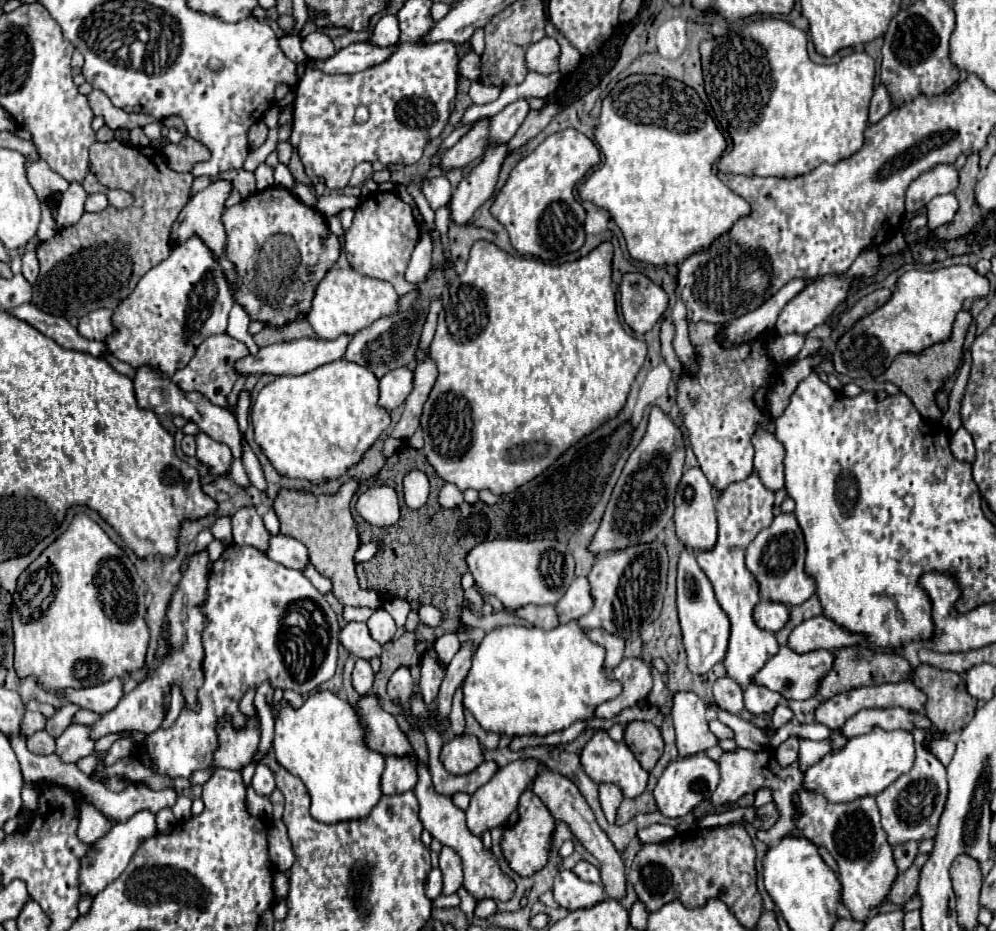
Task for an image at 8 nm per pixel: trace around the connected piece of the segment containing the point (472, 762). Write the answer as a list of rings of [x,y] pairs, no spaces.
[[[473,735],[449,739],[441,749],[441,763],[453,775],[467,775],[485,761],[483,749]]]

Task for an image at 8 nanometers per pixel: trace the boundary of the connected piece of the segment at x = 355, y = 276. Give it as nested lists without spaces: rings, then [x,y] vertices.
[[[331,269],[317,287],[313,307],[307,315],[309,325],[315,329],[319,339],[335,339],[339,335],[355,335],[359,329],[375,323],[379,317],[395,313],[399,295],[387,281],[365,277],[353,269]]]

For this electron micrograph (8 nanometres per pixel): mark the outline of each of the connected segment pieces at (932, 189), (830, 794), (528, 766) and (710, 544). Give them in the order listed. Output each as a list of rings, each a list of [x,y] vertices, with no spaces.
[[[935,165],[927,173],[921,173],[907,189],[905,209],[909,213],[925,207],[935,195],[953,193],[959,185],[959,171],[955,165]]]
[[[875,727],[867,735],[859,735],[847,741],[845,749],[827,753],[819,763],[805,771],[805,789],[825,795],[831,803],[847,803],[865,795],[879,795],[897,777],[907,773],[915,761],[913,735],[909,731],[883,731]]]
[[[527,759],[527,761],[513,761],[505,767],[501,767],[487,785],[479,787],[473,795],[471,795],[471,803],[465,809],[465,817],[467,817],[467,829],[473,835],[483,835],[487,829],[493,827],[503,827],[503,823],[507,821],[507,817],[517,809],[519,797],[523,791],[527,791],[531,787],[531,783],[535,781],[535,777],[539,775],[539,771],[543,769],[543,765],[539,765],[539,761],[535,759]]]
[[[699,467],[687,469],[683,473],[683,479],[677,487],[675,493],[675,527],[677,527],[677,537],[687,549],[701,549],[709,551],[715,547],[717,541],[717,515],[715,515],[715,497],[713,497],[713,487],[703,475]]]

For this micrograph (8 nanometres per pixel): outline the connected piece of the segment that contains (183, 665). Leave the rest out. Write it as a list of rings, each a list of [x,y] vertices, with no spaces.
[[[207,551],[203,553],[195,553],[187,559],[185,567],[183,567],[183,577],[173,593],[173,599],[167,607],[167,621],[171,627],[171,651],[167,653],[167,657],[157,659],[157,665],[153,667],[153,671],[147,675],[147,679],[143,683],[139,683],[131,693],[127,693],[121,703],[111,711],[105,713],[99,721],[95,721],[91,725],[91,737],[101,739],[109,733],[123,733],[123,731],[141,731],[145,735],[153,733],[155,729],[161,727],[163,721],[163,695],[165,691],[171,689],[173,683],[181,685],[181,691],[187,699],[187,705],[191,709],[199,709],[197,705],[197,689],[203,685],[203,671],[201,671],[201,663],[203,663],[203,645],[201,645],[201,631],[207,625],[205,615],[201,613],[199,605],[205,601],[207,595],[207,579],[209,579],[209,557]]]

